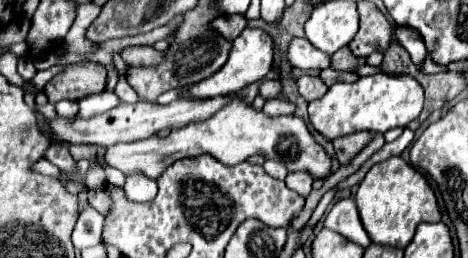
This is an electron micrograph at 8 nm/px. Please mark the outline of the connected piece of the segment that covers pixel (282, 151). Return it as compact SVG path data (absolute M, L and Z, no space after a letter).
M244 97L232 99L224 109L208 117L208 121L194 121L192 125L184 125L180 129L172 129L168 135L152 135L148 139L132 141L132 143L116 143L104 149L104 157L94 155L98 165L108 165L124 175L142 173L148 179L158 179L168 165L178 159L212 155L216 161L224 165L238 165L252 155L264 155L266 159L280 161L288 167L288 171L308 171L314 179L322 179L330 173L330 157L326 151L312 139L304 121L296 115L278 115L268 117L266 113L254 109Z

